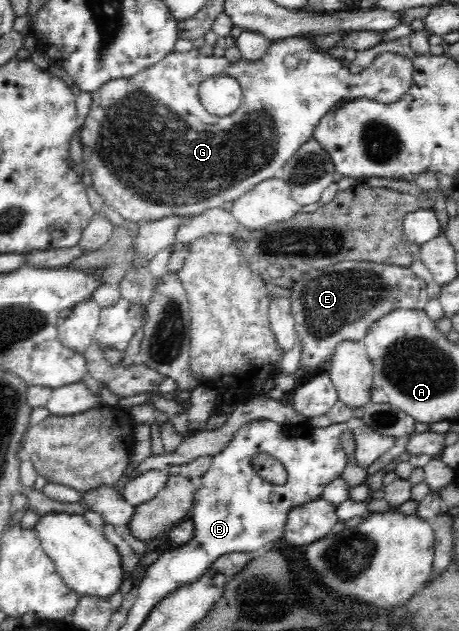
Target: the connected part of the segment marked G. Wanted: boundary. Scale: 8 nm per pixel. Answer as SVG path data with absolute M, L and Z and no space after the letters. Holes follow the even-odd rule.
M287 38L280 40L280 42L271 42L268 54L265 54L264 58L261 58L258 62L247 62L247 60L241 59L238 64L231 64L225 57L202 57L197 49L193 49L188 53L173 51L166 58L162 59L161 62L141 70L138 74L134 74L130 78L120 78L105 82L98 90L91 93L90 112L84 118L84 123L78 131L78 136L83 149L82 165L84 165L86 172L90 173L91 186L100 194L103 205L113 208L124 220L137 223L157 221L166 217L184 217L189 219L202 214L205 210L225 207L225 203L234 202L244 193L247 193L248 190L252 190L259 182L278 177L285 162L292 158L292 155L300 146L312 139L312 134L318 122L328 113L328 110L334 109L336 104L355 98L368 98L381 103L396 102L396 100L400 100L408 92L412 84L412 62L408 61L405 57L400 57L399 54L382 52L366 70L358 74L352 74L343 60L334 60L325 52L310 48L310 42L312 40L308 40L308 38ZM224 74L238 81L240 91L242 91L242 102L240 102L239 108L228 117L218 117L208 113L203 108L203 105L197 100L197 94L201 82L208 80L210 77Z

